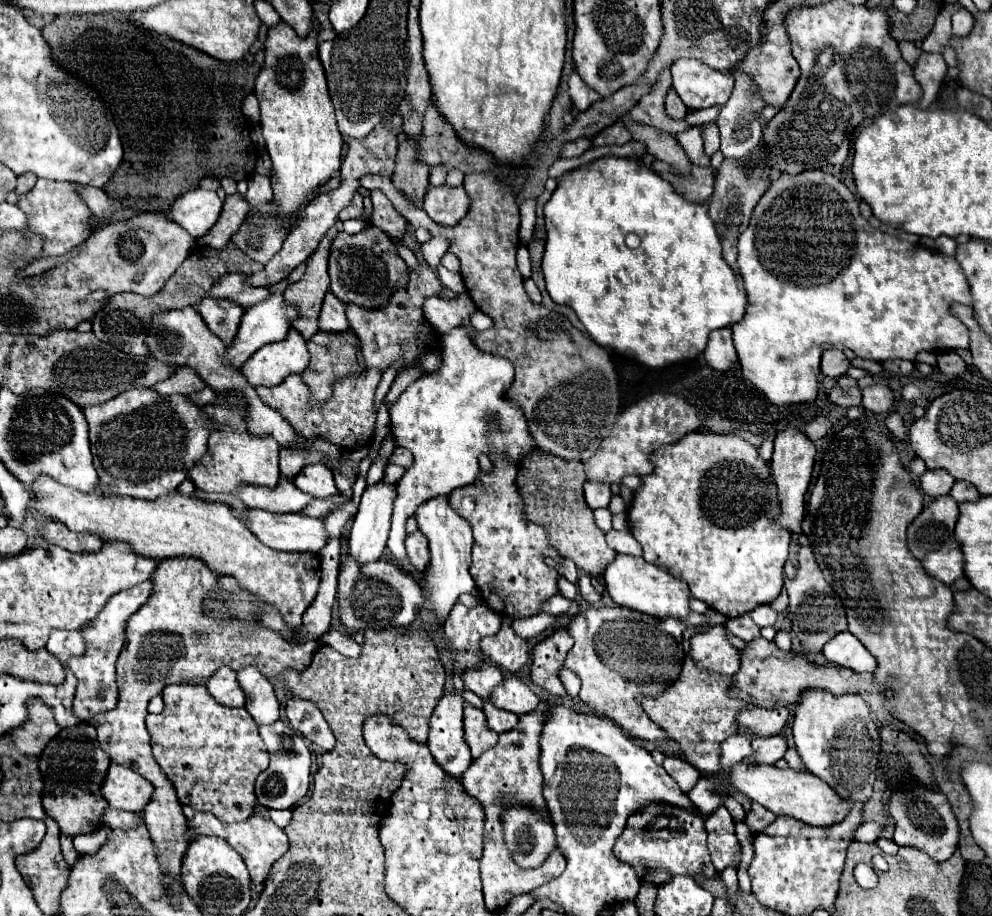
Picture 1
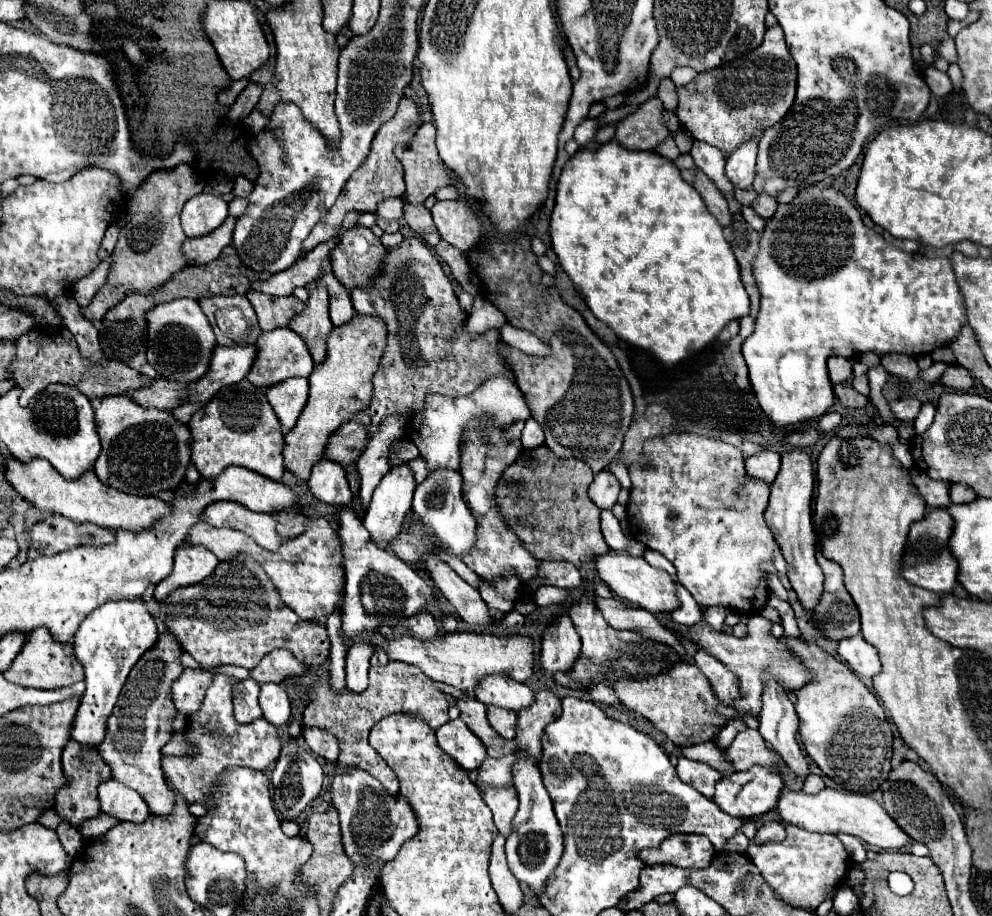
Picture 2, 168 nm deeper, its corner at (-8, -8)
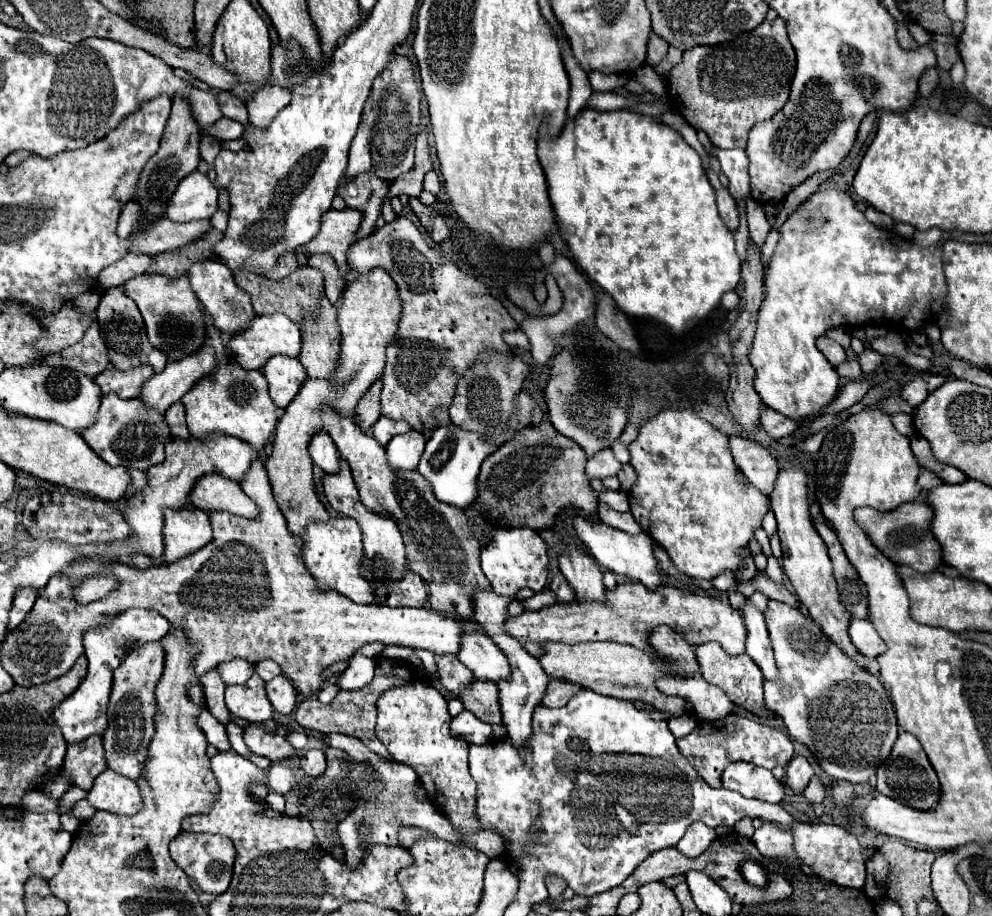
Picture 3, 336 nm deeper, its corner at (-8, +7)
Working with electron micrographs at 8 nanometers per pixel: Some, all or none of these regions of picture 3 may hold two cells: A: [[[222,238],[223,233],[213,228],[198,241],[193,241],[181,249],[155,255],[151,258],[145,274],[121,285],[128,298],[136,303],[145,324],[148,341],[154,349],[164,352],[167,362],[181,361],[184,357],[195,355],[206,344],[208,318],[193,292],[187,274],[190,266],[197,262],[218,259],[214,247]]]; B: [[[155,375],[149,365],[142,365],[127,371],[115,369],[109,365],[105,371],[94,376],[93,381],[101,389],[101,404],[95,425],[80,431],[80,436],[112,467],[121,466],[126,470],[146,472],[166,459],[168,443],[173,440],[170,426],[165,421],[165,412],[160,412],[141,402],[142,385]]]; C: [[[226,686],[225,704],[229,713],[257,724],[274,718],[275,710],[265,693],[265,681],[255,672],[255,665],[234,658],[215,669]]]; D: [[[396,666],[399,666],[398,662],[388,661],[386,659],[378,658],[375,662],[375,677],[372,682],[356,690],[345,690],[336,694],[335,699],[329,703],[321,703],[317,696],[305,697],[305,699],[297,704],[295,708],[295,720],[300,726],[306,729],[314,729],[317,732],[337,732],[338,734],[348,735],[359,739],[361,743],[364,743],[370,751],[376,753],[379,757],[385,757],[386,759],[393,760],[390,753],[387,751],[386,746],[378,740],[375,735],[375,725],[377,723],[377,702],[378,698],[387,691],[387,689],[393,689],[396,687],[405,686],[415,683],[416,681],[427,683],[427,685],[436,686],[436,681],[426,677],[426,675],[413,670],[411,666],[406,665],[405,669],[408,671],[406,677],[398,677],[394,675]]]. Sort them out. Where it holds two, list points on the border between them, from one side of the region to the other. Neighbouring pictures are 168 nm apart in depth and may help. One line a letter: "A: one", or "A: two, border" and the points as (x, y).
A: two, border (145, 274), (161, 274), (171, 278), (186, 276)
B: two, border (102, 396), (113, 392), (122, 398), (138, 398)
C: two, border (255, 672), (245, 681), (227, 686)
D: one

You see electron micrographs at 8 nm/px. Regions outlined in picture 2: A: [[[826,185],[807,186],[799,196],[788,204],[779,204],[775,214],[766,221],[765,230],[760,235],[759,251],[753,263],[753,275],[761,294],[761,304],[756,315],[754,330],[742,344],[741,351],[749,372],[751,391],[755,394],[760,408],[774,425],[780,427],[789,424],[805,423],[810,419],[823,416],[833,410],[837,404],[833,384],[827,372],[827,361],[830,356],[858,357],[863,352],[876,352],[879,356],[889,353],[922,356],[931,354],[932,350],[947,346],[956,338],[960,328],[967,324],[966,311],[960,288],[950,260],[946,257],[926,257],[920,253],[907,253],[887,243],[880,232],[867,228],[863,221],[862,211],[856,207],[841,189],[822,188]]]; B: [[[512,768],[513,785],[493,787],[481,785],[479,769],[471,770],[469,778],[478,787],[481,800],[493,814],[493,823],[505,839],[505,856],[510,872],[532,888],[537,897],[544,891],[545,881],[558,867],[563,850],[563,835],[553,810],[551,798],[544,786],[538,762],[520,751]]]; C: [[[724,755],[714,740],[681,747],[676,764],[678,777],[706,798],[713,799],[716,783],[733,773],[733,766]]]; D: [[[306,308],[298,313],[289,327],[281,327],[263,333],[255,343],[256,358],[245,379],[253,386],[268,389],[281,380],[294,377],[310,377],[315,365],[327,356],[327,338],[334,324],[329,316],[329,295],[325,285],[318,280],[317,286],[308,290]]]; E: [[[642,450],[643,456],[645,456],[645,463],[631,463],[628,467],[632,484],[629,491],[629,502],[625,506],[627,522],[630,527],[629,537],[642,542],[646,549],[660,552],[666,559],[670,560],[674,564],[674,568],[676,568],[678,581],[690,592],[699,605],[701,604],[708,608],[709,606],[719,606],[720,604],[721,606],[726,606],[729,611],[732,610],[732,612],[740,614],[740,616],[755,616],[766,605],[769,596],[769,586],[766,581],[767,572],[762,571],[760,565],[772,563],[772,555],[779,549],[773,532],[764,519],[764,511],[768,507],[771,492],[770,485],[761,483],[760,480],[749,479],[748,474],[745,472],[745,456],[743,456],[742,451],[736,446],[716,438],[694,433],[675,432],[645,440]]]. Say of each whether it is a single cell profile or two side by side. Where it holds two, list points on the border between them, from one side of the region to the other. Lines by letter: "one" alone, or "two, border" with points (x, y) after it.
A: one
B: two, border (514, 785), (518, 797), (518, 807), (513, 817), (512, 830), (505, 839)
C: two, border (679, 754), (721, 769), (725, 774)
D: two, border (288, 327), (300, 336), (307, 347), (309, 356), (315, 364)
E: one

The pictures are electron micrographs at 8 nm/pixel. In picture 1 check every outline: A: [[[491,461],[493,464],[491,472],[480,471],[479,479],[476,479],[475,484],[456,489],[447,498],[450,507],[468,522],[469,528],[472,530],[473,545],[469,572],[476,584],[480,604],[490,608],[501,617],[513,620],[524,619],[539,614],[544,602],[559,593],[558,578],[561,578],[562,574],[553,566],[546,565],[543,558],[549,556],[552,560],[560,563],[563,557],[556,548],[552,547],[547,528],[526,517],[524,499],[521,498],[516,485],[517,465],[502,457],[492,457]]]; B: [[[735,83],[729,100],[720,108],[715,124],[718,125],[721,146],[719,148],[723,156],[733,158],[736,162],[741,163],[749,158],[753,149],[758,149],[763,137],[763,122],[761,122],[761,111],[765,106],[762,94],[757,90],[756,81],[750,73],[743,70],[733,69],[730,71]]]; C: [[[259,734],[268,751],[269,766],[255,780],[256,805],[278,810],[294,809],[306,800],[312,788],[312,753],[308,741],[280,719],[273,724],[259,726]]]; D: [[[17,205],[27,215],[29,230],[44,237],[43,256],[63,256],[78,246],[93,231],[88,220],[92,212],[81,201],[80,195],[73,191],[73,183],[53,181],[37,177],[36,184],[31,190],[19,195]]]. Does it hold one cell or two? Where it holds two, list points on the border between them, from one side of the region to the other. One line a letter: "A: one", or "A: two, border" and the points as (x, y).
A: one
B: one
C: one
D: one

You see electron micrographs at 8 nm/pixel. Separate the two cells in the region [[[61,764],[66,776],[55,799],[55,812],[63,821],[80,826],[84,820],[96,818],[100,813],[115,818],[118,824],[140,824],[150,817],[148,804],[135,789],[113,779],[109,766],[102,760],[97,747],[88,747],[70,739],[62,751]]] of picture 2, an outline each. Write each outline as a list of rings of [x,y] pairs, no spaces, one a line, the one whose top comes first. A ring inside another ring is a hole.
[[[70,739],[62,751],[61,764],[66,776],[55,799],[55,812],[63,821],[80,826],[84,820],[96,818],[100,811],[97,788],[100,783],[113,779],[109,766],[102,760],[97,747],[88,747]]]
[[[110,779],[100,783],[97,793],[101,813],[115,818],[118,824],[125,822],[140,824],[151,815],[142,796],[118,780]]]

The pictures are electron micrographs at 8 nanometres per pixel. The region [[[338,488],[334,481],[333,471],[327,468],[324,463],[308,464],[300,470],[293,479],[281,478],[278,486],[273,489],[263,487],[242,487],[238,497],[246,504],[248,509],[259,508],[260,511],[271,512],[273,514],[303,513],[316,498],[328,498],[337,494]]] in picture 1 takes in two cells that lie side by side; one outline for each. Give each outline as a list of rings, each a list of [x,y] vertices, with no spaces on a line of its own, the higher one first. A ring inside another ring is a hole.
[[[321,462],[304,466],[293,482],[302,492],[307,492],[315,499],[328,498],[338,492],[333,471]]]
[[[281,477],[276,488],[242,487],[238,497],[248,509],[259,508],[273,514],[303,513],[315,500],[314,496],[297,488],[293,480]]]

